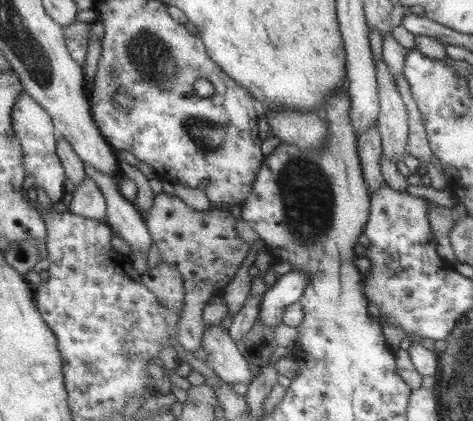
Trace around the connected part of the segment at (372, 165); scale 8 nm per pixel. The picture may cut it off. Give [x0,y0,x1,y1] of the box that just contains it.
[357,124,385,193]

